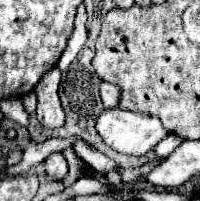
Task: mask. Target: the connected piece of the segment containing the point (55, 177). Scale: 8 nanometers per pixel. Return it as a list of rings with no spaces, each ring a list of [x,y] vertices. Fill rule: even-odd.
[[[61,152],[51,154],[45,160],[45,176],[53,182],[61,182],[65,174],[67,174],[67,160],[63,158],[63,154]]]

